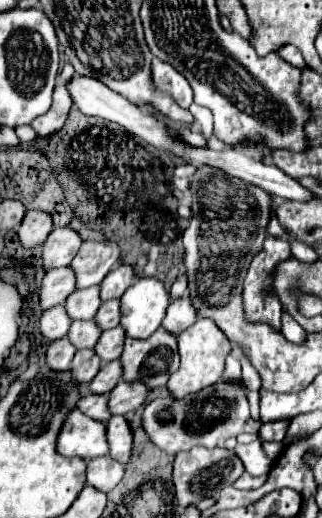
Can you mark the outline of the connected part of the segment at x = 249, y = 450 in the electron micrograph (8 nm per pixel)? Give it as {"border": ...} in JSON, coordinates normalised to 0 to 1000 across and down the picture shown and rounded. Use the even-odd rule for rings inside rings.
{"border":[[[786,851],[773,859],[736,859],[730,878],[742,878],[742,886],[773,917],[792,917],[792,921],[823,917],[842,905],[842,886],[823,882],[804,851]]]}

